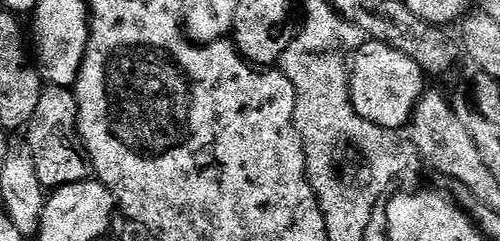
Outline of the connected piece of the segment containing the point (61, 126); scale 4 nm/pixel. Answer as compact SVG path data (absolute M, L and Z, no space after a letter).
M42 87L39 106L35 106L35 114L31 114L27 125L27 133L28 132L29 141L27 141L27 147L30 154L33 155L35 174L39 178L42 188L46 190L56 190L68 184L90 179L91 165L89 157L85 154L85 147L83 146L81 135L77 129L77 100L73 96L72 88Z

